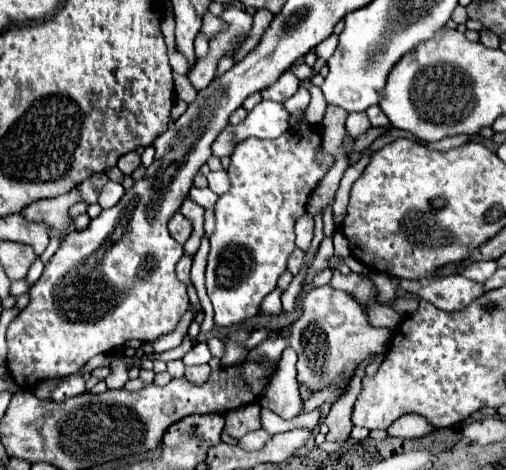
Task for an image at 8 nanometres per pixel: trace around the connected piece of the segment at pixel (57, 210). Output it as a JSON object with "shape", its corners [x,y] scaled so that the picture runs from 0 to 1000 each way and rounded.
{"shape":[[[140,402],[117,419],[105,419],[105,423],[81,423],[57,440],[49,440],[45,457],[57,466],[57,470],[73,470],[73,474],[93,474],[97,483],[105,487],[128,487],[140,466],[132,457],[136,440],[144,432],[156,428],[156,411],[152,402]]]}

